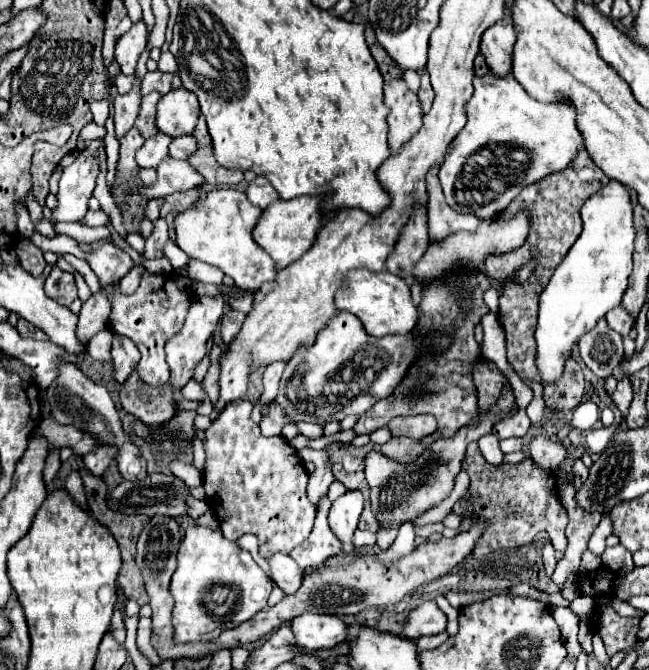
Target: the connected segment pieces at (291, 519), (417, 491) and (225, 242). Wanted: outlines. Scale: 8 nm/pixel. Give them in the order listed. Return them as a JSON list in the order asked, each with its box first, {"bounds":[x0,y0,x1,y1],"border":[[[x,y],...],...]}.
[{"bounds":[204,401,316,557],"border":[[[236,401],[230,403],[220,419],[212,423],[204,435],[204,449],[206,449],[206,463],[204,463],[204,491],[206,501],[216,513],[220,527],[226,539],[236,541],[238,537],[252,533],[258,537],[258,553],[260,557],[270,557],[274,553],[290,553],[296,545],[300,545],[312,531],[312,523],[316,517],[316,509],[308,503],[306,485],[308,485],[308,471],[304,469],[302,459],[298,457],[296,449],[292,449],[286,439],[282,437],[262,437],[260,427],[250,419],[252,403]]]},{"bounds":[366,417,496,549],"border":[[[476,417],[472,425],[462,427],[454,437],[450,437],[450,439],[444,437],[444,439],[438,439],[432,445],[428,445],[424,455],[420,459],[416,459],[416,463],[408,463],[408,465],[396,463],[396,461],[392,461],[392,459],[376,453],[376,451],[368,453],[368,457],[366,457],[366,479],[370,485],[372,509],[380,521],[378,545],[382,549],[388,549],[394,543],[394,539],[398,535],[398,527],[402,521],[410,521],[414,517],[420,517],[422,513],[436,507],[442,499],[446,499],[450,495],[450,491],[454,489],[454,479],[460,473],[462,459],[464,459],[468,443],[478,441],[480,437],[488,435],[494,425],[496,425],[496,419]]]},{"bounds":[174,189,274,291],"border":[[[212,189],[202,201],[194,201],[186,211],[174,219],[176,245],[190,257],[210,265],[216,265],[224,275],[234,279],[234,285],[256,291],[260,285],[274,279],[274,263],[264,249],[256,247],[252,239],[252,227],[260,217],[256,205],[252,205],[242,191],[236,189]]]}]

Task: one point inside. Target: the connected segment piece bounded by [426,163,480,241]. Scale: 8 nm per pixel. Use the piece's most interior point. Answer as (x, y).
(442, 220)

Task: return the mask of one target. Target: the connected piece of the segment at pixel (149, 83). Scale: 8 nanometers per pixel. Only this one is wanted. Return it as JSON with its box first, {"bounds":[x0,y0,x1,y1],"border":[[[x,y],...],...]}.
{"bounds":[142,71,172,95],"border":[[[162,71],[146,73],[146,77],[142,81],[142,95],[150,93],[150,91],[160,91],[164,95],[170,91],[170,83],[172,83],[172,73],[162,73]]]}

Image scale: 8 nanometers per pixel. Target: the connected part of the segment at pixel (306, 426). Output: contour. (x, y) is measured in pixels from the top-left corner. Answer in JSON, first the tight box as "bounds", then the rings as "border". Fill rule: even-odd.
{"bounds":[298,423,324,439],"border":[[[298,423],[298,429],[308,439],[320,439],[324,435],[324,427],[318,423]]]}

